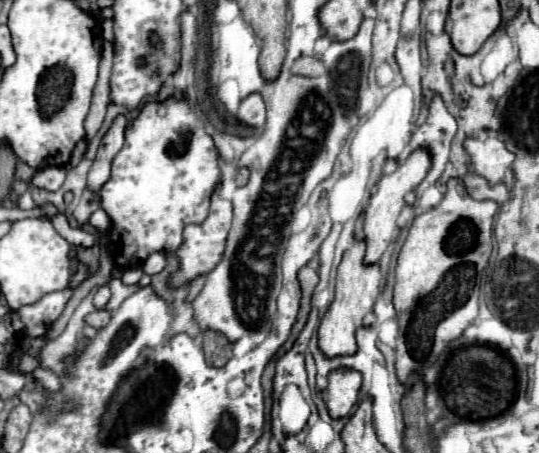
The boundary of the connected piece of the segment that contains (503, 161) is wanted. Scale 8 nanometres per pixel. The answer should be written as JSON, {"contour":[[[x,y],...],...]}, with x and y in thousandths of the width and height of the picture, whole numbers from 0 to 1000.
{"contour":[[[865,305],[861,327],[872,340],[876,375],[887,389],[902,393],[909,411],[920,411],[924,402],[931,402],[939,371],[946,371],[954,358],[954,340],[942,336],[935,313],[924,305],[902,305],[902,309]]]}

